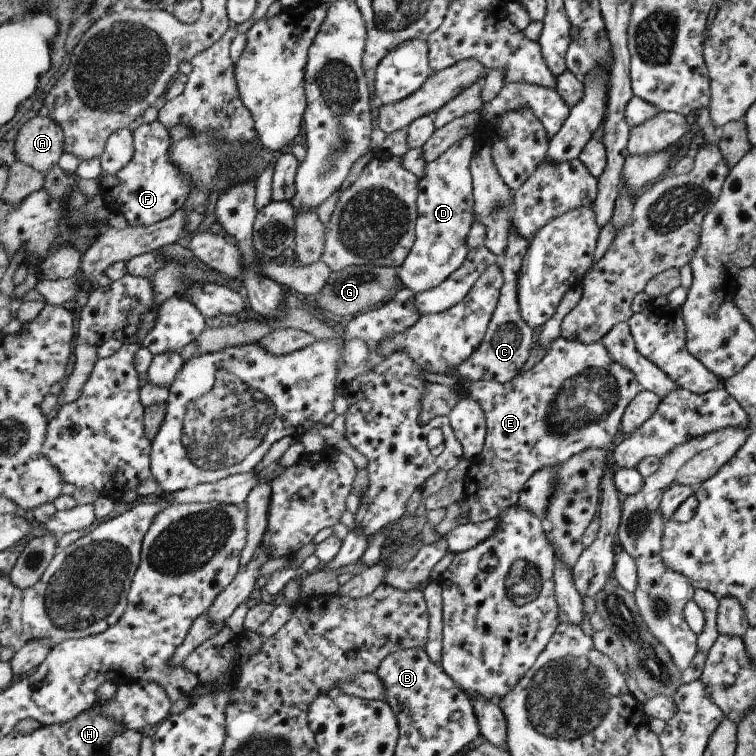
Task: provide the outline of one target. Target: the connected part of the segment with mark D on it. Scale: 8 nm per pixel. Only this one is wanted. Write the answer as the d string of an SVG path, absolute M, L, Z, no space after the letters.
M470 135L462 138L455 146L426 166L425 176L420 179L416 241L399 269L399 278L405 287L415 293L437 288L455 274L469 256L469 232L475 222L473 210L473 178L469 162L473 160L475 140Z

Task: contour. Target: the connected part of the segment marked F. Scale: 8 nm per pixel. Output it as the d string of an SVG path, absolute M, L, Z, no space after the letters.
M158 120L139 125L134 131L133 144L135 154L131 162L121 172L101 177L100 195L110 211L122 214L129 225L153 226L171 218L185 207L193 188L193 180L171 162L171 146L174 141L169 135L169 129Z

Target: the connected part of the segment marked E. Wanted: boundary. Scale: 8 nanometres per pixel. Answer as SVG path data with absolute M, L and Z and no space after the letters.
M561 336L554 341L549 354L538 362L533 368L517 375L509 383L501 384L499 381L481 381L472 384L466 393L466 396L473 398L479 402L482 411L487 416L487 436L485 448L481 451L478 457L471 460L469 472L463 480L466 488L466 501L469 503L469 523L474 522L479 524L489 519L499 518L503 512L507 512L507 508L515 508L520 501L520 493L523 487L526 486L526 482L535 474L535 472L541 471L547 466L559 466L559 464L566 463L572 456L583 452L589 448L603 448L608 449L611 442L615 440L615 434L619 430L619 422L623 411L626 410L627 404L642 391L639 382L635 380L633 372L627 370L623 364L615 362L609 354L609 350L605 348L605 344L602 341L585 344L579 342L579 340L567 340L567 338Z

